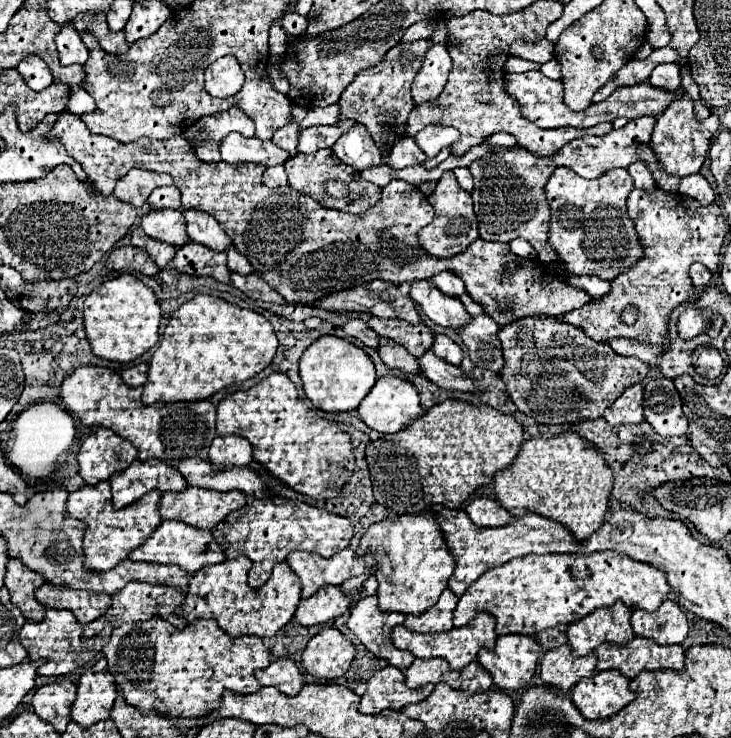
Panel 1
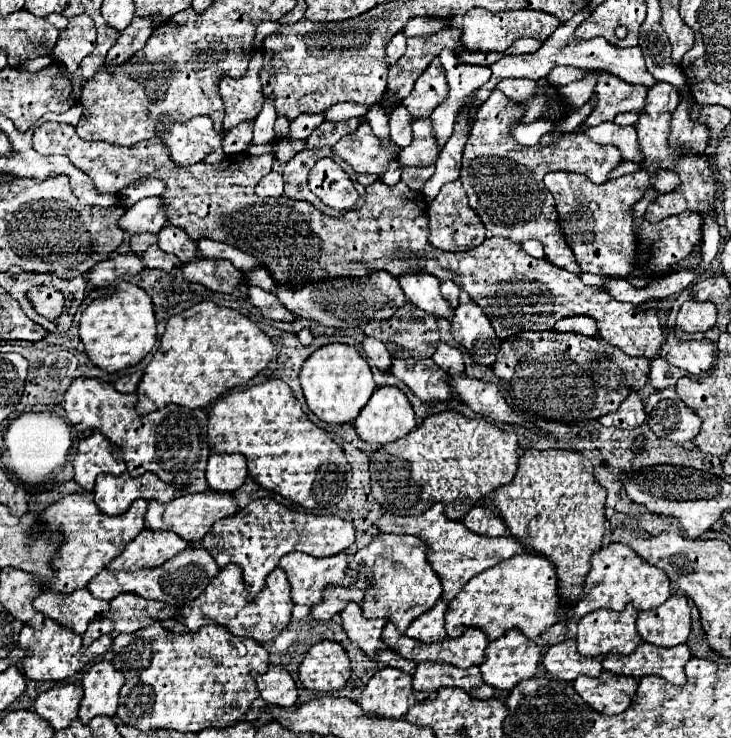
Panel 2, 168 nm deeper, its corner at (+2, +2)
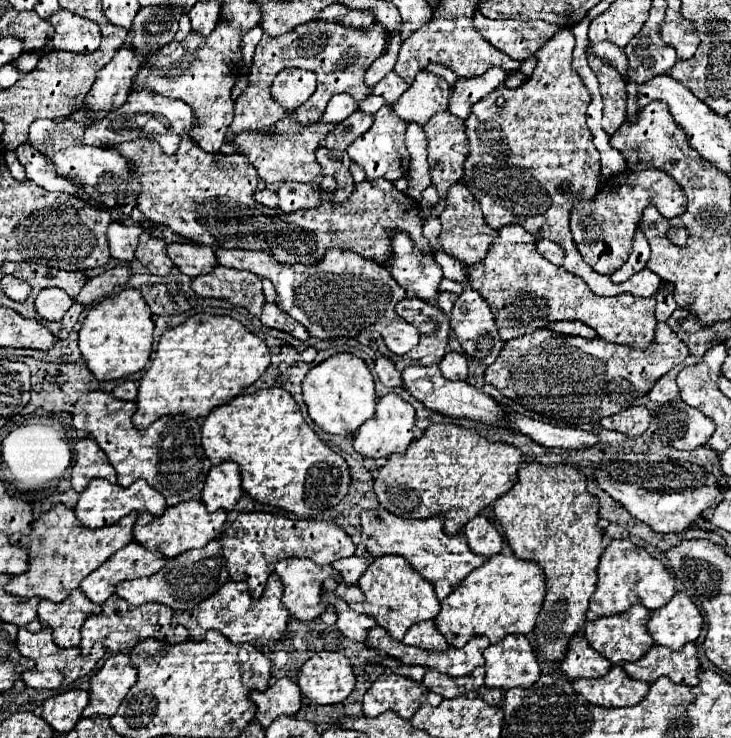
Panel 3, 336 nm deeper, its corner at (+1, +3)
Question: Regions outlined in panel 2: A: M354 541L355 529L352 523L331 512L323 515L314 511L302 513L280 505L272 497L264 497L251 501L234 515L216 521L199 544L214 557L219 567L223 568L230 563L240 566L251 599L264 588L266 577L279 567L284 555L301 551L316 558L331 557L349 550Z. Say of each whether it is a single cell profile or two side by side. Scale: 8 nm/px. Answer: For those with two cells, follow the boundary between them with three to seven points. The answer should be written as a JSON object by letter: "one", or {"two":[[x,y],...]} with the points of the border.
{"A":"one"}

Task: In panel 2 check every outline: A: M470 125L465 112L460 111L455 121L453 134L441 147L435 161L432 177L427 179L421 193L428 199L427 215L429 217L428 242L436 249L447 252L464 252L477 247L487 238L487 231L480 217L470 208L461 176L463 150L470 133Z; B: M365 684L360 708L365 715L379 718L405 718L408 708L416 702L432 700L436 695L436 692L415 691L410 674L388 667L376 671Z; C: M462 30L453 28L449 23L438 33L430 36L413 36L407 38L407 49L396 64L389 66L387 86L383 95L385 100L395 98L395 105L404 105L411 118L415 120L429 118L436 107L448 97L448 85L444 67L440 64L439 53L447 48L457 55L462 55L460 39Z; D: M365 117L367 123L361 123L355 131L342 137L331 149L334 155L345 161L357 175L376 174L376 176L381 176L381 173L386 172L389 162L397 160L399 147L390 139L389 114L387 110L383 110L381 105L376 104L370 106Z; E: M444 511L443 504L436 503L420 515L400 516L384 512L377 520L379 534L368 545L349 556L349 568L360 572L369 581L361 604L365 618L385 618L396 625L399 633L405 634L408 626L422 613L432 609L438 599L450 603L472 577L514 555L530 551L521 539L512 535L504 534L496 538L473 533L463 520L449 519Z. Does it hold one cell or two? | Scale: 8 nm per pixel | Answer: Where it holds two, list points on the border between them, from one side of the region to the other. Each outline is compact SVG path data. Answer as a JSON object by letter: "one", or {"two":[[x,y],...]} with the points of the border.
{"A":{"two":[[459,180],[448,181],[433,198],[428,200]]},"B":"one","C":{"two":[[438,57],[436,56],[415,79],[411,91],[402,100],[401,104]]},"D":{"two":[[367,121],[371,131],[383,147],[392,142]]},"E":{"two":[[379,532],[413,534],[425,542],[428,547],[427,560],[441,581],[441,597]]}}

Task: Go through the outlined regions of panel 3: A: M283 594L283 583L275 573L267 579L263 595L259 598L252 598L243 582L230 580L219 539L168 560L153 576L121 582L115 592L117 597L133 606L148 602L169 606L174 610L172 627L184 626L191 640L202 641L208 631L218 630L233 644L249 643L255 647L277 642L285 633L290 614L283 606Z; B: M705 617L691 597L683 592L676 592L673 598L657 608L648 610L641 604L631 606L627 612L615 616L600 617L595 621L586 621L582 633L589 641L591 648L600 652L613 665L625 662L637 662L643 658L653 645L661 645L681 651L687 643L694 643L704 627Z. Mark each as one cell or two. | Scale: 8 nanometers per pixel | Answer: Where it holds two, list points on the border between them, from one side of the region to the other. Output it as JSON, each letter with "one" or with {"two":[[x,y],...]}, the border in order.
{"A":{"two":[[229,581],[226,581],[208,598],[190,609],[174,611]]},"B":{"two":[[652,611],[646,627],[654,644]]}}

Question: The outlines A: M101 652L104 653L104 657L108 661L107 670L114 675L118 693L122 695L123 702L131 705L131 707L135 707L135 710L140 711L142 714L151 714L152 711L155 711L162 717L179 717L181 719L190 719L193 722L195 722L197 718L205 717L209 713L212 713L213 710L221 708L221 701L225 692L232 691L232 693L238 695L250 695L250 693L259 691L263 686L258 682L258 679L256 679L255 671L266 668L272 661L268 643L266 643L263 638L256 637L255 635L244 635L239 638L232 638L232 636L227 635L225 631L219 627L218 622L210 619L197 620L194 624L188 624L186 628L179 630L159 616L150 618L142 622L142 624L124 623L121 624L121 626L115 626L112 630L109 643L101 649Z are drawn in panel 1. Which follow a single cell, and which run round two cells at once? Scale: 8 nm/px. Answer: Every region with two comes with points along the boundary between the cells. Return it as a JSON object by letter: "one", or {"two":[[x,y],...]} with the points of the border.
{"A":"one"}

